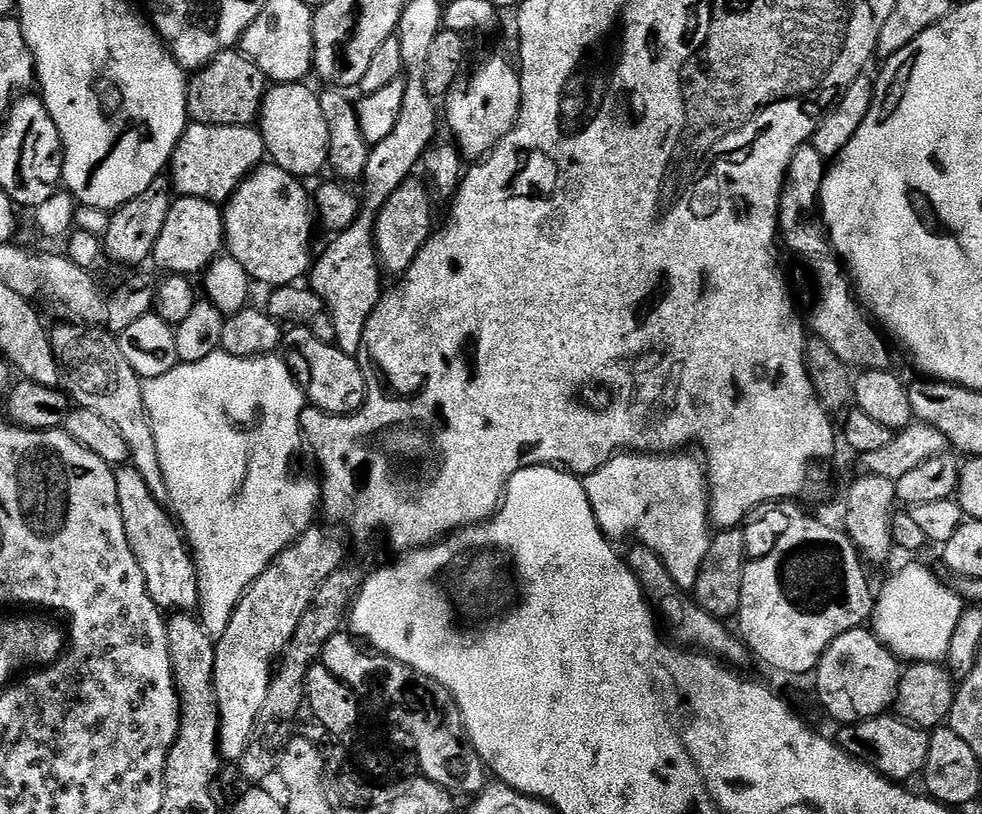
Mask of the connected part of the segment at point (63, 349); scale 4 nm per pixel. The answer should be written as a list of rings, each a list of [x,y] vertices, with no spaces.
[[[60,322],[51,329],[52,350],[60,367],[60,379],[65,393],[79,407],[98,414],[98,418],[110,422],[114,430],[126,442],[131,467],[142,474],[147,489],[160,505],[168,504],[166,474],[162,474],[162,462],[158,462],[158,442],[154,442],[154,430],[144,401],[144,385],[139,374],[130,370],[130,362],[122,358],[117,337],[96,326]]]

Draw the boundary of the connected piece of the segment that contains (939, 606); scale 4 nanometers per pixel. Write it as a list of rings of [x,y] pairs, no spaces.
[[[915,562],[906,570],[893,572],[888,576],[888,585],[879,589],[874,600],[871,631],[883,642],[901,661],[913,664],[940,664],[947,661],[950,650],[950,638],[954,638],[954,630],[964,613],[966,604],[960,599],[957,591],[950,592],[946,585],[927,568],[922,562]]]

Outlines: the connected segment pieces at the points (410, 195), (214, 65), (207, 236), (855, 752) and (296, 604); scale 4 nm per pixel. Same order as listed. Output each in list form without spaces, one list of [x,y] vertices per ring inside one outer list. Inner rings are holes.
[[[409,178],[390,194],[386,206],[376,216],[376,257],[385,273],[393,272],[396,278],[403,277],[408,267],[418,258],[422,246],[434,235],[432,228],[432,196],[429,185],[423,179]]]
[[[239,50],[220,52],[205,68],[197,68],[188,80],[188,115],[195,123],[210,126],[242,126],[257,123],[269,81]]]
[[[176,196],[170,206],[170,214],[166,214],[166,222],[162,225],[162,232],[158,234],[158,242],[154,242],[151,263],[161,268],[161,273],[174,276],[195,277],[203,273],[208,265],[216,261],[217,256],[225,251],[224,242],[224,213],[221,205],[189,196]]]
[[[894,714],[875,716],[857,724],[849,724],[839,729],[838,743],[848,755],[876,769],[880,775],[893,782],[908,782],[911,776],[919,777],[926,766],[926,754],[930,750],[930,735],[925,729],[915,728]]]
[[[313,526],[268,563],[266,570],[250,585],[248,593],[238,602],[230,618],[230,626],[226,626],[226,634],[222,634],[215,641],[214,690],[220,711],[220,755],[225,761],[239,762],[246,754],[246,746],[250,746],[257,731],[256,720],[261,719],[263,702],[266,701],[267,690],[274,679],[274,665],[281,659],[288,643],[294,638],[294,632],[298,629],[298,624],[319,587],[333,571],[345,563],[345,560],[344,546],[339,538],[324,528]]]

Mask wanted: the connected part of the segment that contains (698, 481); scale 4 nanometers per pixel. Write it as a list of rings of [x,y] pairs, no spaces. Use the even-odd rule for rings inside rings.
[[[616,454],[598,470],[583,477],[582,483],[600,531],[609,540],[619,542],[627,536],[636,536],[632,538],[662,558],[676,585],[692,590],[698,582],[710,539],[708,482],[705,465],[699,459],[696,461],[694,457],[684,455],[688,454]]]

